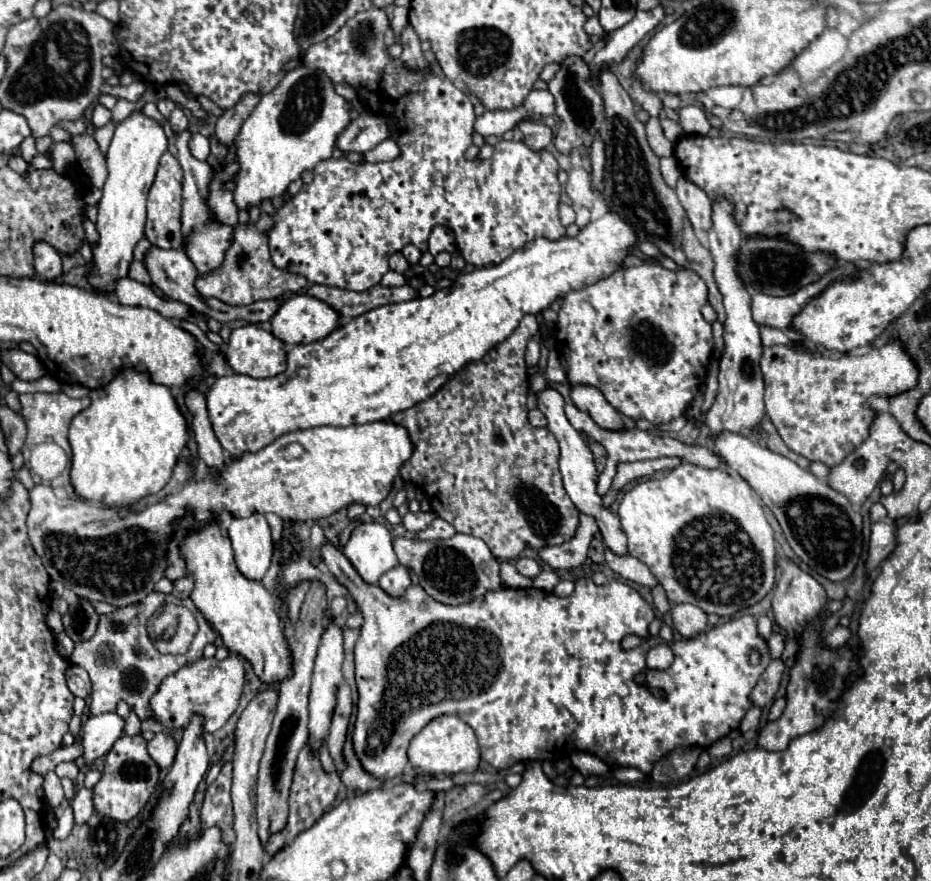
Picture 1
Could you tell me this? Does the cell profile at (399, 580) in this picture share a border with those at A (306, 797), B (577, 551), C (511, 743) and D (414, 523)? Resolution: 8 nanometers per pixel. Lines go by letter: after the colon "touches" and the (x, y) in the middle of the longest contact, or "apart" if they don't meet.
A: apart
B: apart
C: touches (392, 595)
D: apart

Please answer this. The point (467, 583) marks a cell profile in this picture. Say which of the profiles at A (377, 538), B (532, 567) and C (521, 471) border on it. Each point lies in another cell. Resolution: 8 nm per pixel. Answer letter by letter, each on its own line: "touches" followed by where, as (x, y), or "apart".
A: touches (394, 551)
B: apart
C: touches (483, 541)

